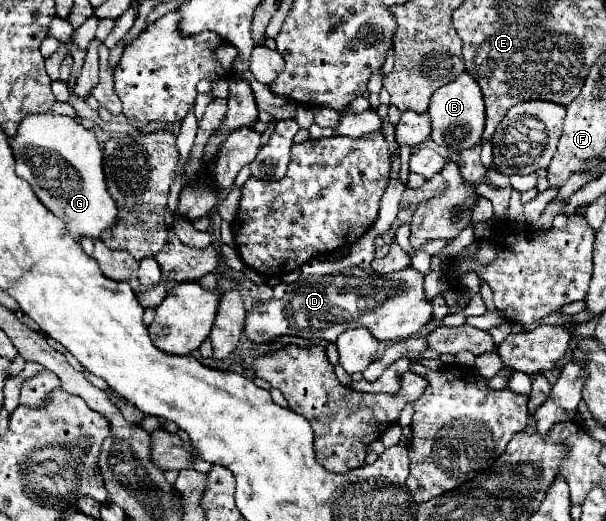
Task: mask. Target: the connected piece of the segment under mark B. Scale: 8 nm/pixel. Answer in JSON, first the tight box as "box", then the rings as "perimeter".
{"box":[428,72,486,150],"perimeter":[[[468,72],[460,74],[460,78],[442,86],[432,94],[428,106],[428,114],[432,118],[432,140],[448,150],[466,150],[476,146],[484,132],[484,122],[486,122],[484,110],[486,110],[484,96],[478,82]]]}

